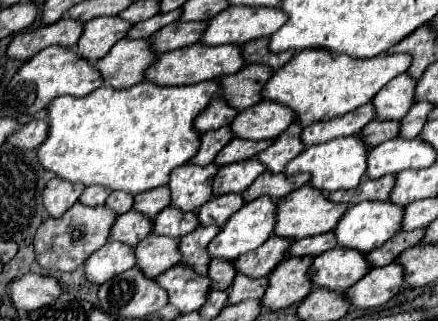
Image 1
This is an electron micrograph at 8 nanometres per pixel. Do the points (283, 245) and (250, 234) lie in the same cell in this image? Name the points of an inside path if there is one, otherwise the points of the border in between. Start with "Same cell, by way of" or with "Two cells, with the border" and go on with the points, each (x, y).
Two cells, with the border (235, 261), (243, 254), (259, 248), (259, 246), (262, 246), (274, 235)

